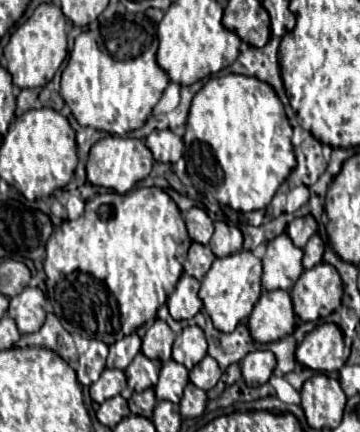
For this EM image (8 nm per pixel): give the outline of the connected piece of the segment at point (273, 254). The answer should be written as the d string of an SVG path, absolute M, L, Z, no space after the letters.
M287 234L273 238L263 256L265 290L291 290L303 274L301 258L303 252L291 242L291 238L287 238Z

